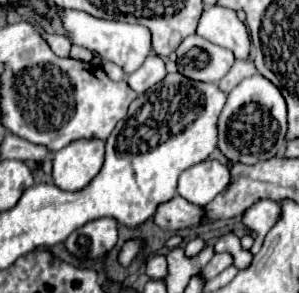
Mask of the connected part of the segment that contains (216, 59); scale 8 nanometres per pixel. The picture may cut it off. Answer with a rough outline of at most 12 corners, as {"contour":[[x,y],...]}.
{"contour":[[193,34],[177,48],[177,68],[199,82],[219,82],[231,50]]}

